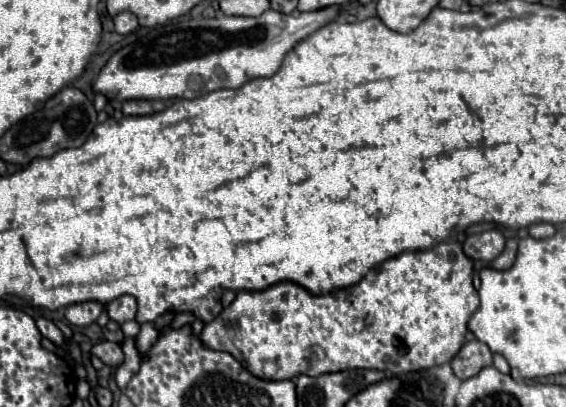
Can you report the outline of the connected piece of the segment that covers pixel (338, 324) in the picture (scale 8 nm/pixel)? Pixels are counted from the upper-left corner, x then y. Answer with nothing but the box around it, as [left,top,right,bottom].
[201,243,479,381]

